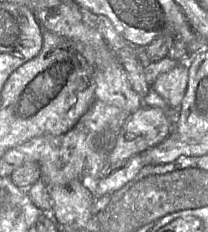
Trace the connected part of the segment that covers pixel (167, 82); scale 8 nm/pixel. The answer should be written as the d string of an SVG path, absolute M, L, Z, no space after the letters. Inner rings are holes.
M180 62L170 71L160 74L151 88L167 102L170 108L179 109L188 87L188 80L188 63Z

